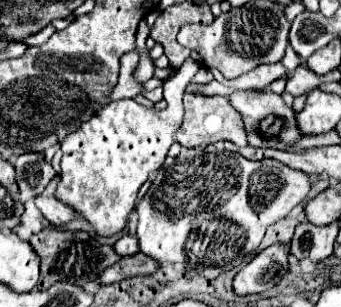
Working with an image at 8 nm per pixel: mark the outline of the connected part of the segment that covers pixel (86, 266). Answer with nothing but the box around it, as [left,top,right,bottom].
[28,229,120,289]

